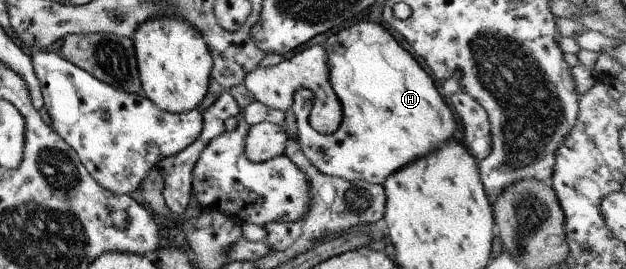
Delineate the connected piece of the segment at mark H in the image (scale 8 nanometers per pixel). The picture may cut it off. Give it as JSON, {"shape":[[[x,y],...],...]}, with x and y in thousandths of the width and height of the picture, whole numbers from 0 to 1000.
{"shape":[[[578,78],[543,108],[516,164],[526,204],[526,305],[545,390],[543,472],[527,502],[505,491],[494,461],[494,420],[503,379],[494,331],[478,331],[468,353],[466,416],[473,424],[474,528],[489,591],[510,636],[556,673],[583,673],[613,688],[629,639],[685,580],[712,539],[728,491],[728,439],[709,364],[700,346],[690,290],[613,104],[613,89]]]}

